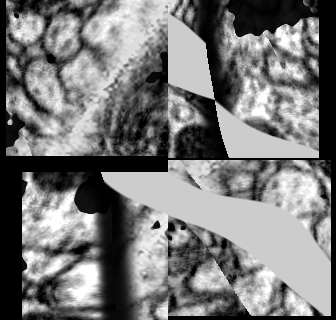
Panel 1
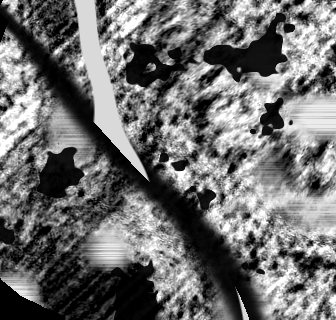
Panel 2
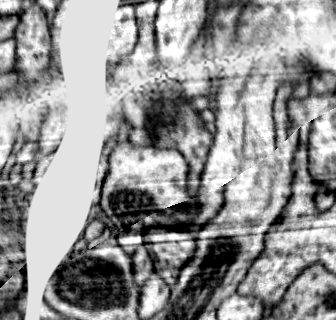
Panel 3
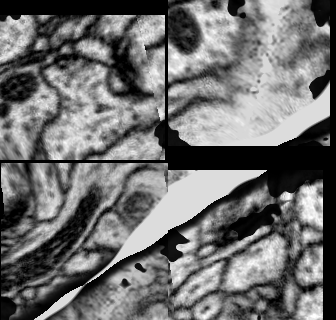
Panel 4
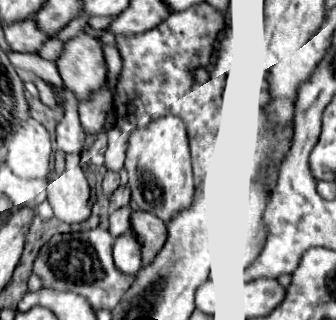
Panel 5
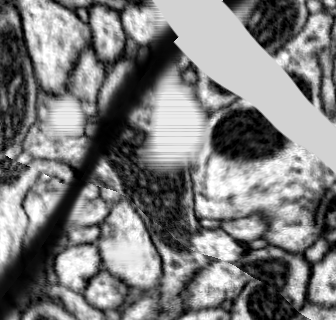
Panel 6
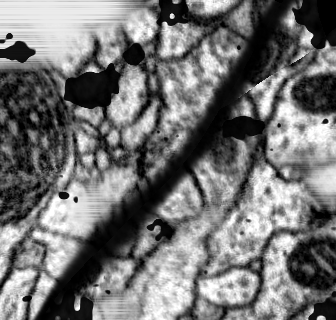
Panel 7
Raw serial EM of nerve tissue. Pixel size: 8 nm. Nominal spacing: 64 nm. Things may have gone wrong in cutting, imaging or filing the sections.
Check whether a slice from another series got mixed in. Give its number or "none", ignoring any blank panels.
2

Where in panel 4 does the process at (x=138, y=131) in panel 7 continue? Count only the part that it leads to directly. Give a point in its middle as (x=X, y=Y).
(x=207, y=278)

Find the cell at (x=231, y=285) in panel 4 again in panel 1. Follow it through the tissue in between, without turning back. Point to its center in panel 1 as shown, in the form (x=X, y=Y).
(x=40, y=83)

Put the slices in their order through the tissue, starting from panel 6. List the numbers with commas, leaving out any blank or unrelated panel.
6, 1, 7, 5, 4, 3

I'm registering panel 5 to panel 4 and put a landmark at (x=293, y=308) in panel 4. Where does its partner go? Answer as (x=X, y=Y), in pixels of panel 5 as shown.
(x=22, y=51)

